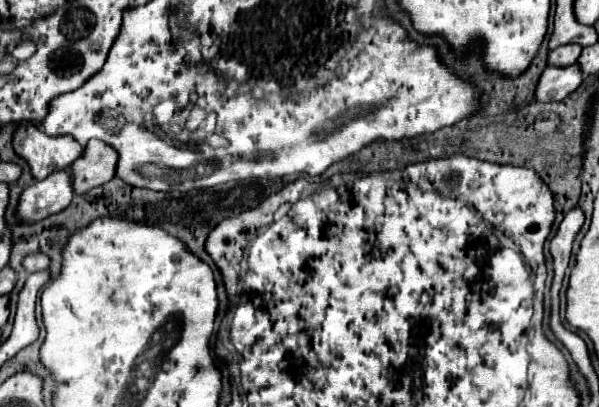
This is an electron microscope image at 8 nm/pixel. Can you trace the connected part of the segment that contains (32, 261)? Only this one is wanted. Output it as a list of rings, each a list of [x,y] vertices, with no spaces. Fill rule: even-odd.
[[[36,252],[36,254],[30,254],[24,258],[24,268],[28,272],[36,272],[36,270],[46,270],[50,266],[50,258],[42,252]]]

